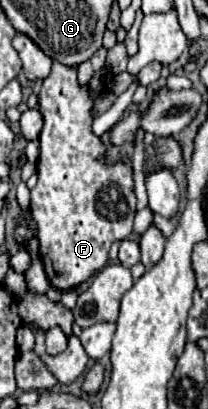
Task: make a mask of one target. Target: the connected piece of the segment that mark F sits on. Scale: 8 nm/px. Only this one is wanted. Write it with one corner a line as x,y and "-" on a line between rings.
53,62
53,68
51,68
51,74
43,80
43,86
41,86
41,92
39,92
39,112
45,120
43,124
43,130
41,130
41,136
39,136
39,142
41,142
41,154
39,154
39,160
37,160
37,186
31,190
31,214
37,222
37,234
39,234
39,242
41,242
41,262
45,266
45,274
51,282
51,286
63,290
63,288
75,288
79,286
81,282
85,282
95,270
101,270
105,264
107,264
107,254
109,254
109,248
115,240
125,240
129,238
131,230
133,230
133,218
135,218
135,192
133,192
133,170
129,164
109,164
105,162
107,160
107,150
109,146
93,134
91,130
91,124
93,124
93,104
97,100
101,100
103,92
97,94
97,96
91,96
89,94
89,84
81,86
79,80
77,80
77,68
69,68
67,64
61,64
61,62

